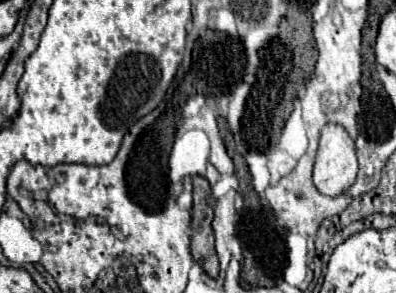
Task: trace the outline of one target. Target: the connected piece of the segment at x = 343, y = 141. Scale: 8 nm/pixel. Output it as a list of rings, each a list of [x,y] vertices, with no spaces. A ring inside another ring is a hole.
[[[325,124],[313,168],[313,184],[321,194],[337,196],[357,178],[355,142],[339,124]]]

